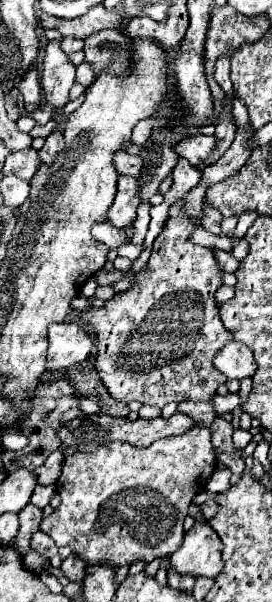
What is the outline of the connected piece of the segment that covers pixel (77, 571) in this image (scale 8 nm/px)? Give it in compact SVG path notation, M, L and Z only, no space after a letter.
M70 555L68 559L62 561L62 567L64 575L70 579L70 581L82 581L84 577L84 571L86 571L86 563L78 557L78 555Z

